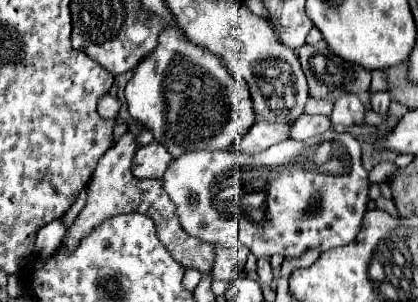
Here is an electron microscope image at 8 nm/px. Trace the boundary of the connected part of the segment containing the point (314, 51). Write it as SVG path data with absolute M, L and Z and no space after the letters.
M322 40L314 46L310 44L304 44L300 50L298 50L298 58L302 62L302 70L304 74L308 76L308 84L310 84L310 94L314 98L322 98L322 100L336 100L338 96L342 94L358 94L366 108L370 108L370 72L364 70L362 66L356 66L356 64L350 64L346 60L342 60L340 56L336 56L334 52L328 50L328 44Z

